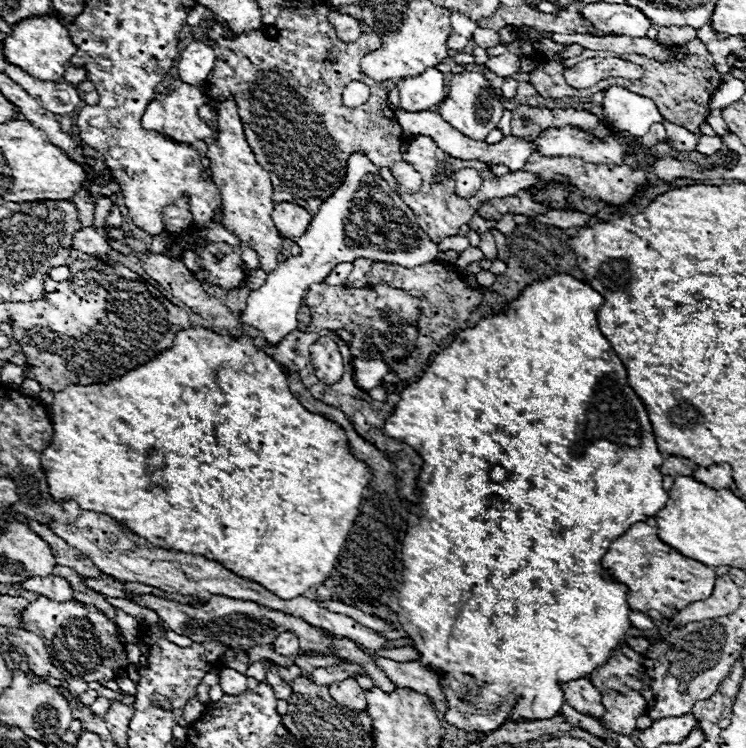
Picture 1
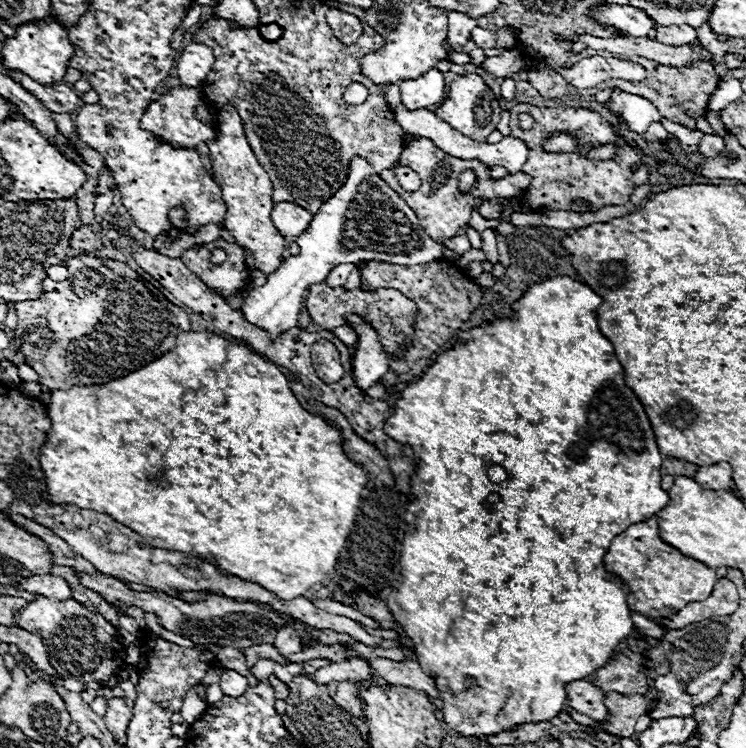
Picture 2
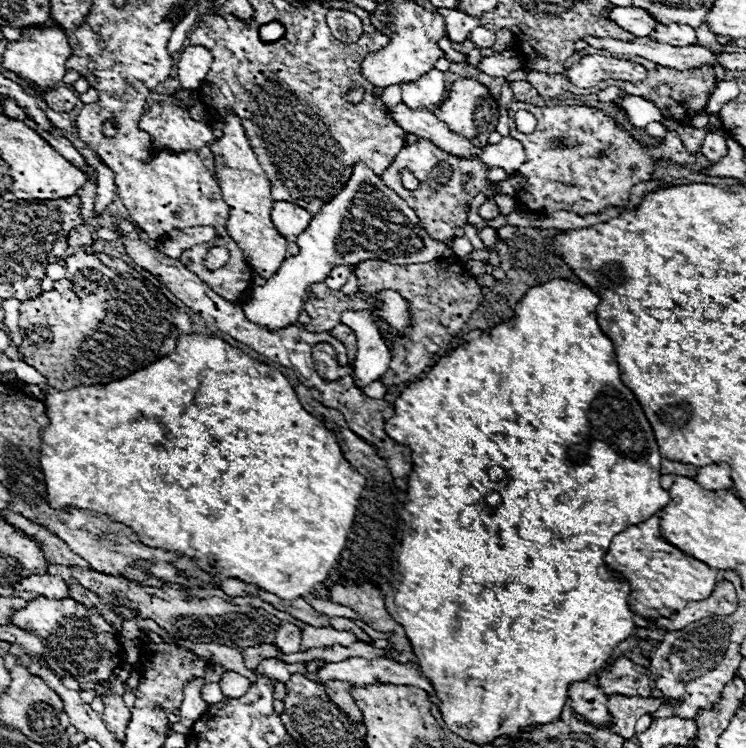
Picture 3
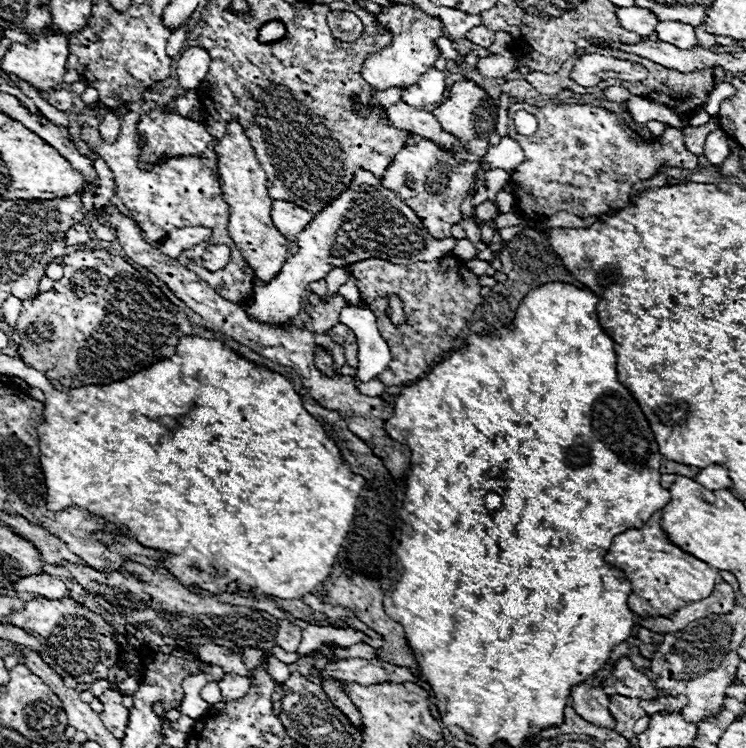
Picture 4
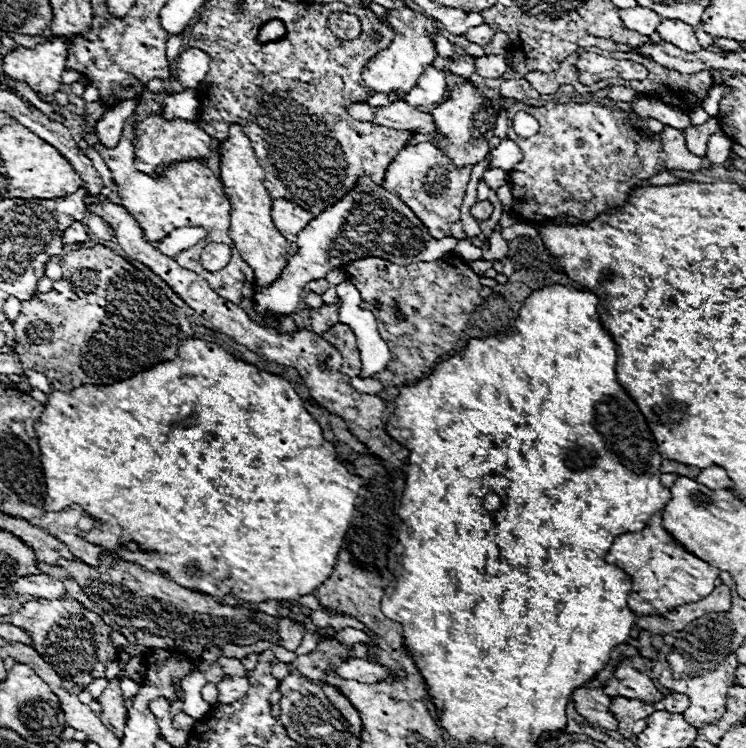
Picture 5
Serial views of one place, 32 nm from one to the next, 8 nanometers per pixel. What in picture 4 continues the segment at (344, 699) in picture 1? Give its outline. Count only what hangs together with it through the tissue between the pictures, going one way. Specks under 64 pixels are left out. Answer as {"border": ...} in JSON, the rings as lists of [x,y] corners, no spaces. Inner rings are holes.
{"border":[[[324,680],[322,682],[322,688],[324,688],[324,692],[326,692],[326,696],[330,698],[330,702],[350,720],[350,724],[356,728],[356,730],[360,730],[362,728],[362,720],[360,720],[360,712],[358,712],[358,708],[352,704],[352,700],[344,694],[344,690],[342,690],[342,684],[336,684],[336,682],[328,682],[328,680]]]}

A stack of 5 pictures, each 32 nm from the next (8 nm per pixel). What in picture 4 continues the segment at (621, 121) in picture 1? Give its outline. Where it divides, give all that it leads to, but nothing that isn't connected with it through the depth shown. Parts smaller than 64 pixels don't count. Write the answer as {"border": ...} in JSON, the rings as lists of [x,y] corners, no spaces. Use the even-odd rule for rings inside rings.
{"border":[[[632,96],[626,104],[628,104],[632,118],[640,124],[644,124],[648,120],[658,120],[658,122],[664,122],[664,124],[674,126],[674,128],[686,128],[688,126],[688,118],[684,118],[684,116],[676,114],[672,108],[660,106],[658,102],[652,102],[648,98]]]}

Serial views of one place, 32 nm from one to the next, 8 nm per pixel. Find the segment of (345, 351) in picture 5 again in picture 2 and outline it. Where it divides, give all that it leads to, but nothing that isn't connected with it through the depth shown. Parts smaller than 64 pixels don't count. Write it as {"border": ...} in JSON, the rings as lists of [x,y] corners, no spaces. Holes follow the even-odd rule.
{"border":[[[340,326],[340,328],[334,330],[334,334],[336,334],[336,338],[340,338],[340,340],[348,346],[350,356],[354,356],[354,344],[356,344],[356,334],[354,334],[354,330],[348,328],[348,326]]]}

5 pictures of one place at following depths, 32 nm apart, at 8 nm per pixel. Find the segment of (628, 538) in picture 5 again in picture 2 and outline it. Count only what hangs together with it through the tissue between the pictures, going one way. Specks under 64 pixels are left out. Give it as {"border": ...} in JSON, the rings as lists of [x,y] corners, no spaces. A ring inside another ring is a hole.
{"border":[[[652,516],[646,522],[640,522],[624,534],[618,534],[604,554],[604,566],[608,572],[620,576],[628,586],[628,606],[632,612],[640,612],[652,620],[670,618],[678,610],[682,610],[688,602],[706,600],[716,584],[716,570],[706,564],[684,556],[680,550],[664,544],[658,534],[658,518]]]}

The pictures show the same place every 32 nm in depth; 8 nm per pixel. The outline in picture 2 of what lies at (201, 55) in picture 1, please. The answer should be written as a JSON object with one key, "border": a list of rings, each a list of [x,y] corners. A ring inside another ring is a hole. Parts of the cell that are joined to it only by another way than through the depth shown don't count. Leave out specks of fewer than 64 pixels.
{"border":[[[188,44],[178,60],[178,80],[182,86],[200,86],[212,70],[214,54],[204,44]]]}

